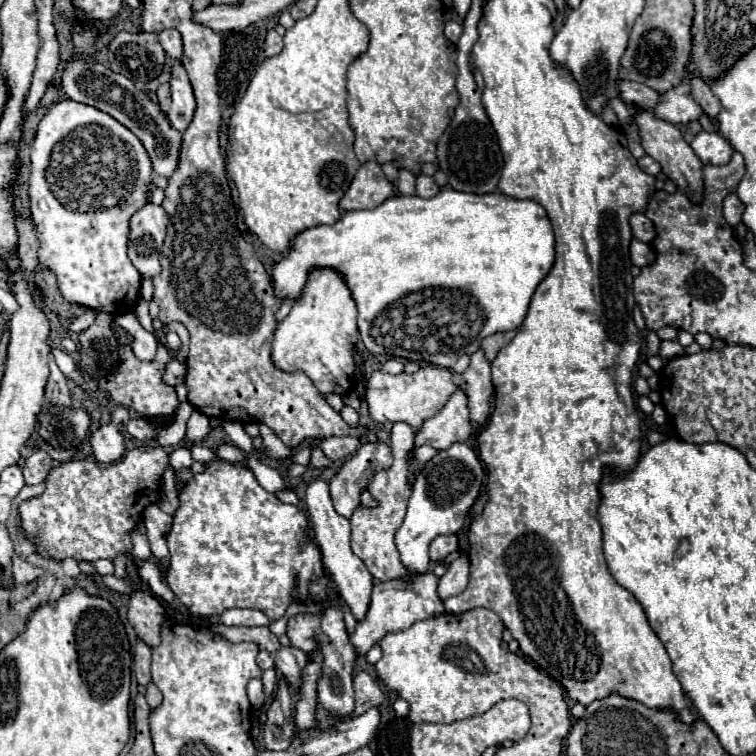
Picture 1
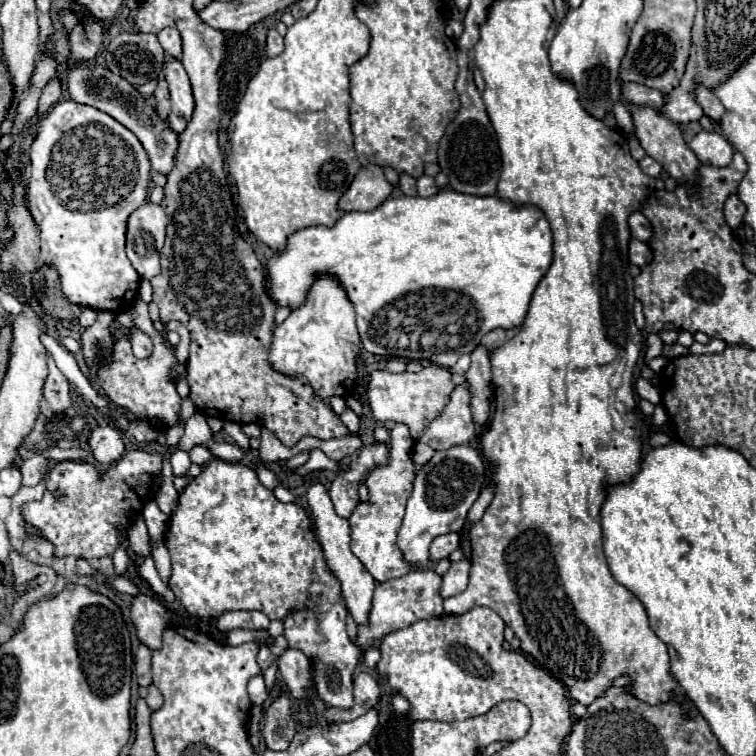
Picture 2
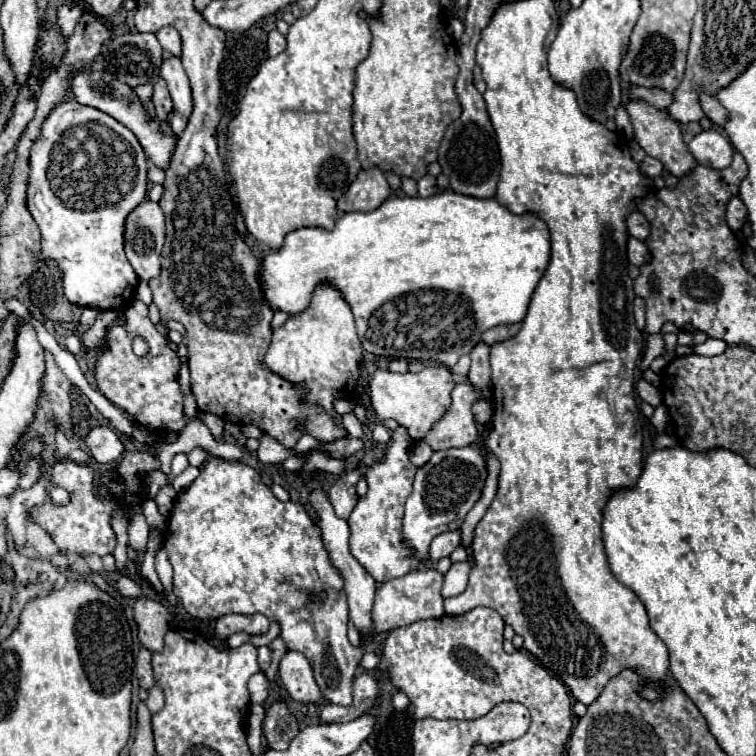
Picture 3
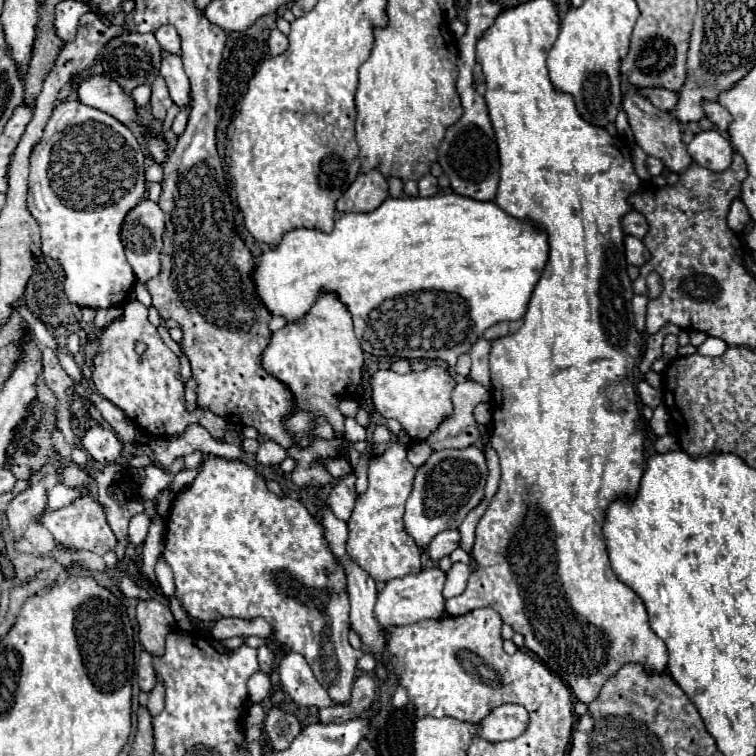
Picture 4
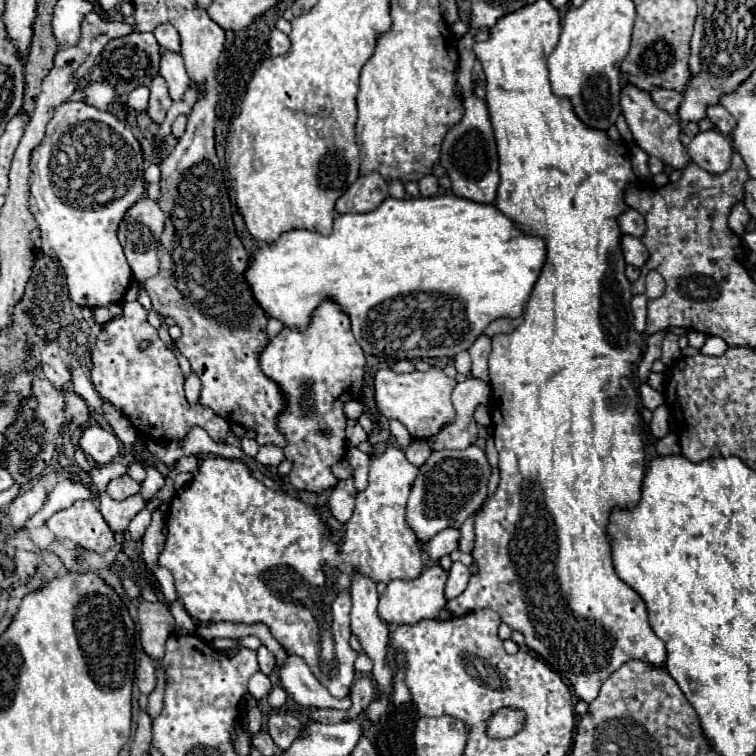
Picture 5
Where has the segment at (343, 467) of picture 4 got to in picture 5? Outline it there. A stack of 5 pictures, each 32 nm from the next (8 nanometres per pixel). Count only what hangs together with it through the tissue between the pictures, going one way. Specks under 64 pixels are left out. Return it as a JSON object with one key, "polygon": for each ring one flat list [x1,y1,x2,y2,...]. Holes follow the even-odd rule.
{"polygon":[[342,458,342,460,332,468,332,472,334,472,334,476,336,476,338,480,346,480,346,478,350,478,350,476,354,474,354,470,352,470,352,466,348,464,346,458]]}

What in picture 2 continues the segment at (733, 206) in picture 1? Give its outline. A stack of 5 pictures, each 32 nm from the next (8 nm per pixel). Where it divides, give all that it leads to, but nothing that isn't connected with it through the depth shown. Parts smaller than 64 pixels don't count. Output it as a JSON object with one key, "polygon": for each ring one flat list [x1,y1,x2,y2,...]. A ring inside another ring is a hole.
{"polygon":[[730,196,726,200,726,206,724,206,724,216,726,216,726,222,732,230,742,226,744,214,746,214,746,206,742,204,742,200,738,196]]}

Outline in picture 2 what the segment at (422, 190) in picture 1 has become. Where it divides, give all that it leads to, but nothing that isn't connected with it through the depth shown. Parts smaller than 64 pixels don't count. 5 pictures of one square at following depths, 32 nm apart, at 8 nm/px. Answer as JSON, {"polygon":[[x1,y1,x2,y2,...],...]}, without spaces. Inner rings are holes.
{"polygon":[[420,176,420,178,418,178,418,196,428,198,428,196,438,194,438,190,440,190,440,188,436,186,436,182,434,182,432,176]]}

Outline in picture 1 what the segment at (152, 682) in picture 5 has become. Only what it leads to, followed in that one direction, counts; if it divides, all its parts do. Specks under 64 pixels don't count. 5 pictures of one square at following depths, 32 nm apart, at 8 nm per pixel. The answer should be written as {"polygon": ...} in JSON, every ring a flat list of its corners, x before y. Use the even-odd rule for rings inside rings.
{"polygon":[[138,642,136,654,134,654,134,670,136,670,136,680,142,686,146,686,152,680,150,678,150,656,152,656,152,650,144,642]]}

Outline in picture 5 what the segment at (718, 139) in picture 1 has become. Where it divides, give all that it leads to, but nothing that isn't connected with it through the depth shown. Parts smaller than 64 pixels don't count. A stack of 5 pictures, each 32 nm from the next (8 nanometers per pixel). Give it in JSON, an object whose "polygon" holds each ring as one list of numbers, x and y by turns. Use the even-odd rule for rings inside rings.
{"polygon":[[716,130,696,134,686,146,686,152,692,162,696,162,700,168,712,174,724,174,732,158,730,140]]}

